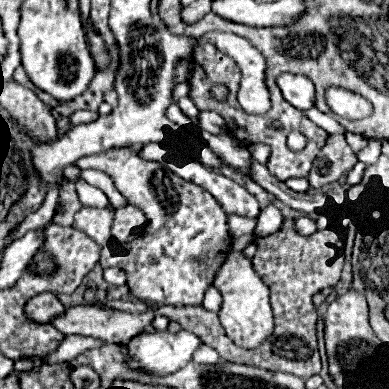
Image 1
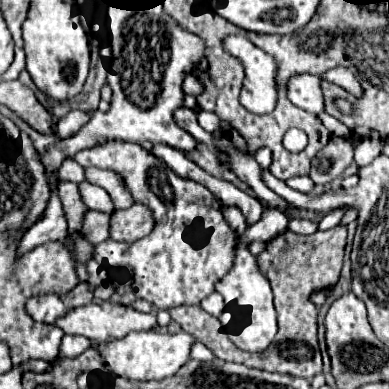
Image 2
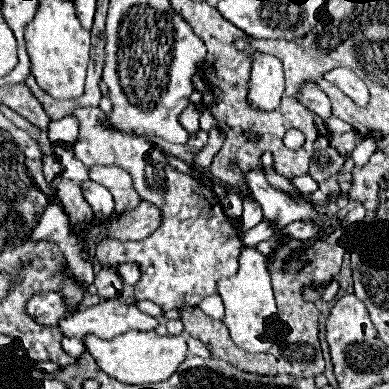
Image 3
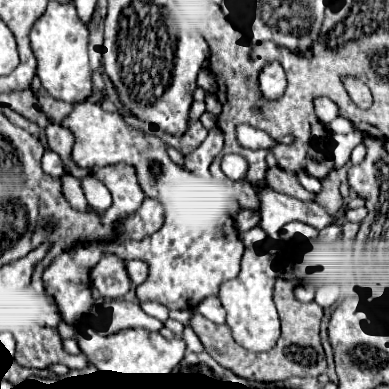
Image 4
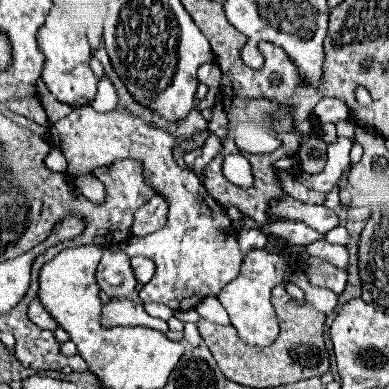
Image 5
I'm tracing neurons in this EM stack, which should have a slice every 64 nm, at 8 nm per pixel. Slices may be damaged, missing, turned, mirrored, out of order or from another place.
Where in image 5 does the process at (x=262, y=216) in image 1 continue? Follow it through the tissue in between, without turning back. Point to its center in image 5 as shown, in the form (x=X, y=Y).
(x=253, y=239)

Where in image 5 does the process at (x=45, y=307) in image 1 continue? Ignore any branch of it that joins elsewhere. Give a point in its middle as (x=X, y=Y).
(x=38, y=314)

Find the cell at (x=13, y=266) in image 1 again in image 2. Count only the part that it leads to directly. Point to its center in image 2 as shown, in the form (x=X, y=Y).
(x=53, y=227)

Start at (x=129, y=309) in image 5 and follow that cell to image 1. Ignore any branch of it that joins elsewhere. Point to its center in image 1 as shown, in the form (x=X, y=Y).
(x=93, y=321)

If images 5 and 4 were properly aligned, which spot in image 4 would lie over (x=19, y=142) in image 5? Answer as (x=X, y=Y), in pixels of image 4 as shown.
(x=19, y=142)

